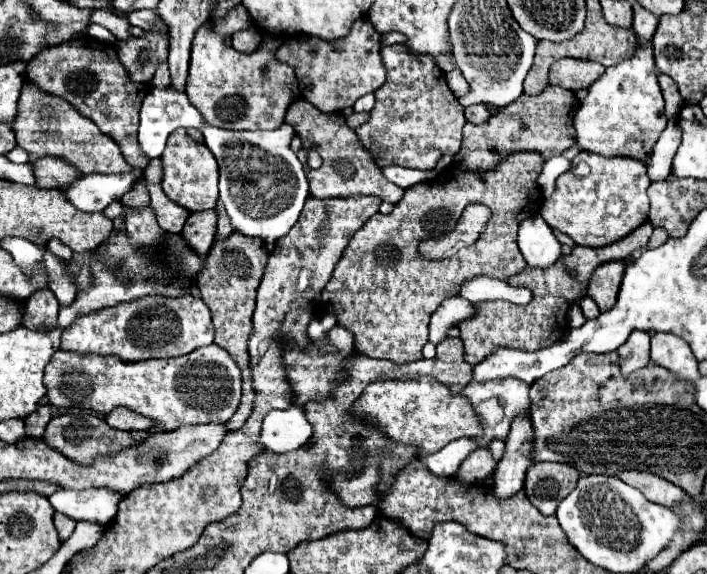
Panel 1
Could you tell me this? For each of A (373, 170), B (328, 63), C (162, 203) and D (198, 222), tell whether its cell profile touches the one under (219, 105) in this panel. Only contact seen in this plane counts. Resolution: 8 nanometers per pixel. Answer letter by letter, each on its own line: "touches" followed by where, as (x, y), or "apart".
A: touches (288, 108)
B: touches (288, 65)
C: apart
D: apart

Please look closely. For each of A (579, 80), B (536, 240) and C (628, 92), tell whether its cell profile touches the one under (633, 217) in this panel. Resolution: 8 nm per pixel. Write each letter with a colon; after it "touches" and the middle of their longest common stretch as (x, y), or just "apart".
A: apart
B: touches (545, 221)
C: touches (614, 156)

